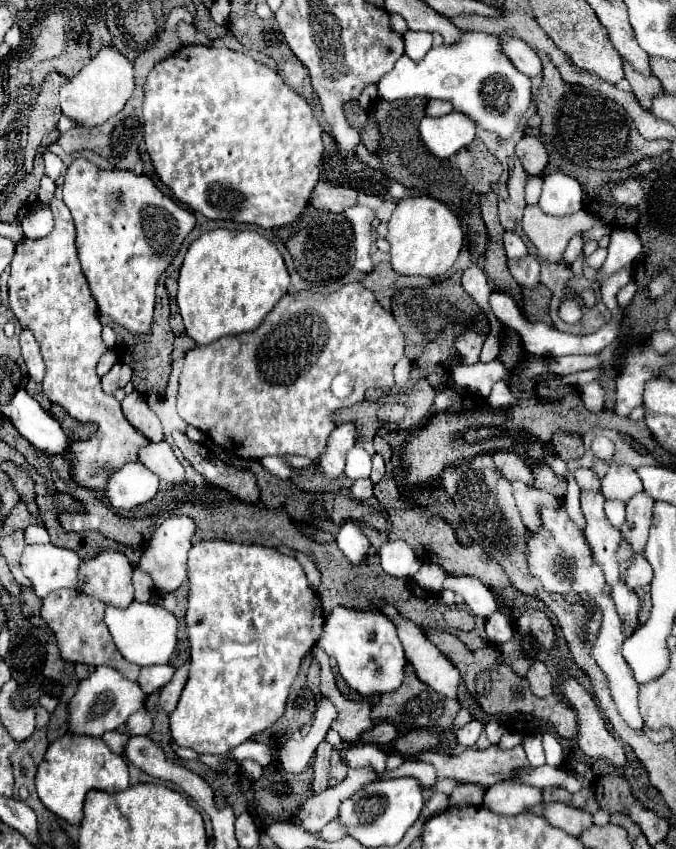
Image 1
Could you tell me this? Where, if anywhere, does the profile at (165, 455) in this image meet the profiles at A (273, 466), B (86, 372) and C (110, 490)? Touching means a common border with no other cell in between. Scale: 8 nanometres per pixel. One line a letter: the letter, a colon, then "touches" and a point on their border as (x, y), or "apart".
A: apart
B: touches (140, 448)
C: touches (149, 469)

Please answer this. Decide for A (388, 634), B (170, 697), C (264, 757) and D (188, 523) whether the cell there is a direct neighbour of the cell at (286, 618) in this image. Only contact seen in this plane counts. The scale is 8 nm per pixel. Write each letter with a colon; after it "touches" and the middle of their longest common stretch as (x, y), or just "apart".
A: touches (320, 628)
B: touches (184, 685)
C: touches (239, 745)
D: touches (187, 570)

